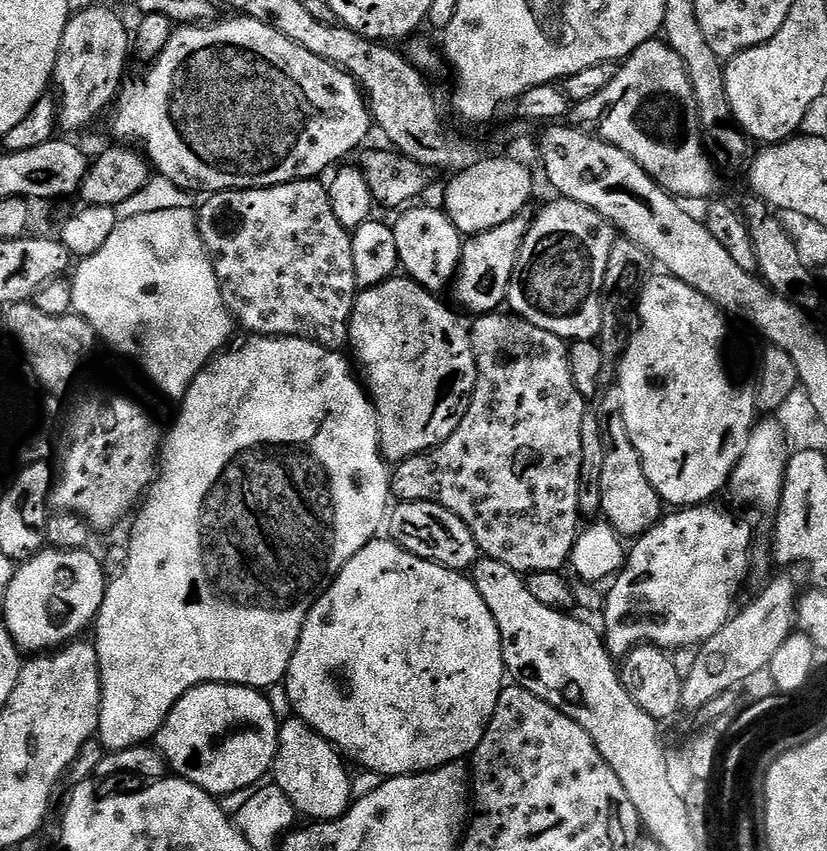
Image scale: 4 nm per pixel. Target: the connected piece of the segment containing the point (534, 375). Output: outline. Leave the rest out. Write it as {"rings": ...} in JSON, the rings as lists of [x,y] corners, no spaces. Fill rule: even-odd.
{"rings":[[[497,310],[491,314],[477,315],[475,319],[473,319],[476,321],[474,321],[473,324],[470,324],[470,335],[472,338],[472,353],[476,359],[476,389],[472,391],[470,403],[463,409],[460,419],[456,421],[454,434],[450,434],[450,438],[446,438],[446,442],[442,442],[437,448],[431,448],[428,452],[419,452],[416,456],[411,456],[409,460],[401,460],[391,469],[390,479],[392,482],[392,496],[400,502],[406,500],[409,500],[410,502],[429,500],[435,504],[441,504],[441,506],[446,510],[450,510],[450,514],[458,514],[458,518],[462,518],[462,522],[466,522],[466,526],[470,526],[470,534],[474,534],[474,542],[478,542],[481,553],[483,553],[483,555],[489,560],[502,562],[521,574],[527,574],[529,572],[560,572],[561,569],[563,569],[563,564],[565,567],[565,565],[567,565],[572,559],[572,547],[576,545],[578,529],[582,524],[580,507],[578,506],[578,490],[580,489],[580,466],[582,456],[582,418],[586,415],[586,408],[584,408],[586,407],[586,401],[582,394],[579,393],[578,386],[575,385],[574,374],[571,373],[571,362],[569,360],[570,348],[564,339],[562,339],[561,336],[550,334],[546,330],[542,330],[530,322],[526,322],[521,316],[515,314],[507,314],[508,316],[503,316],[502,313],[503,311]]]}

